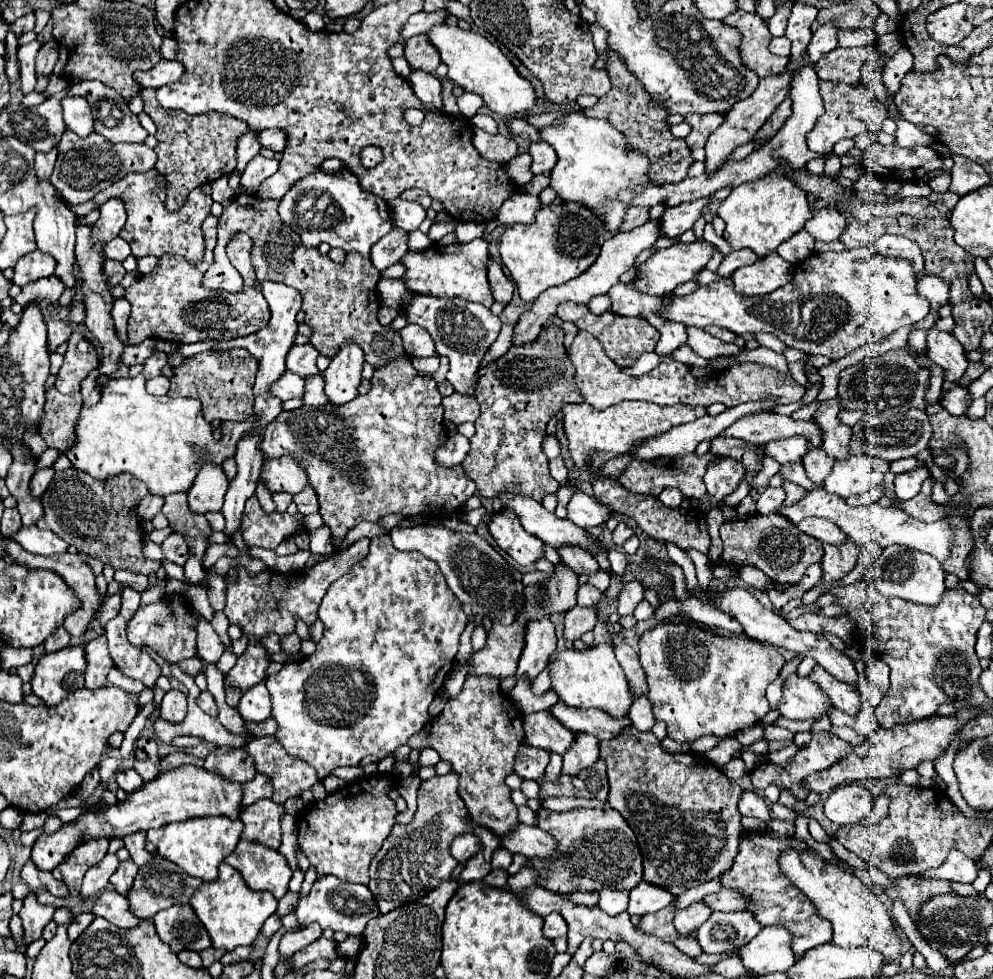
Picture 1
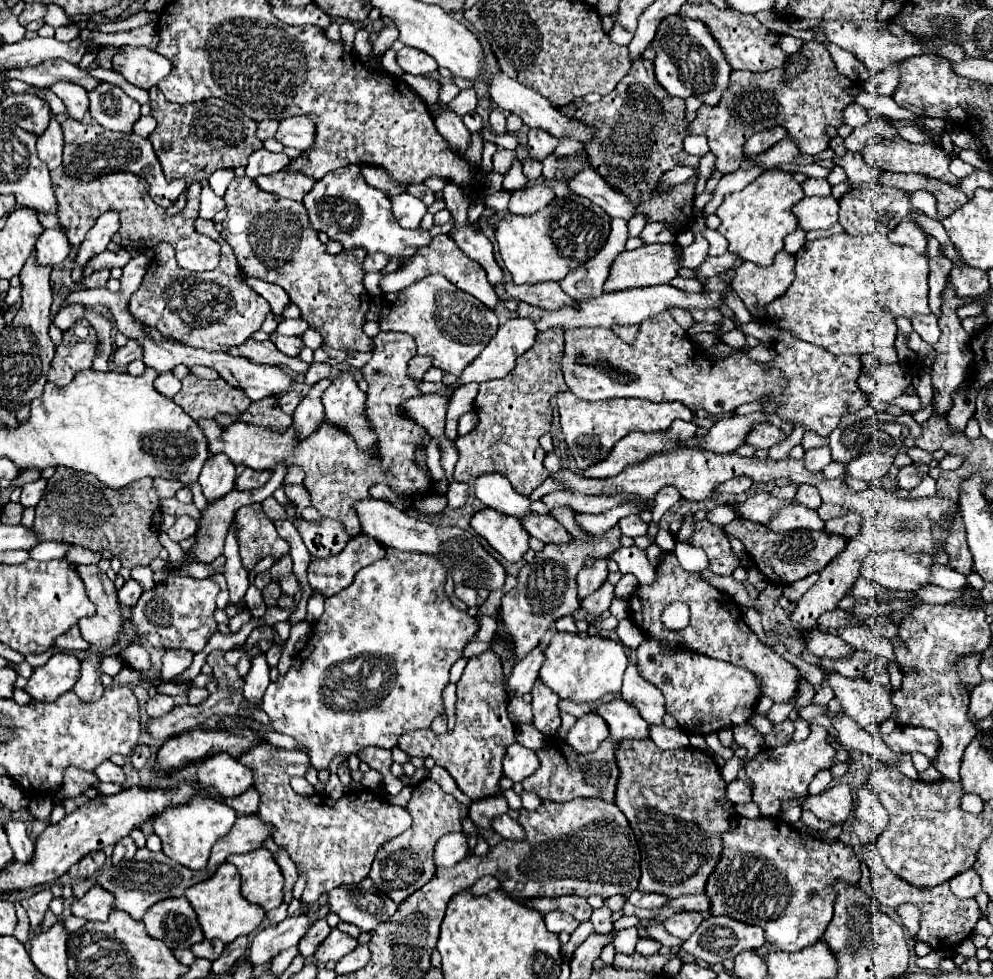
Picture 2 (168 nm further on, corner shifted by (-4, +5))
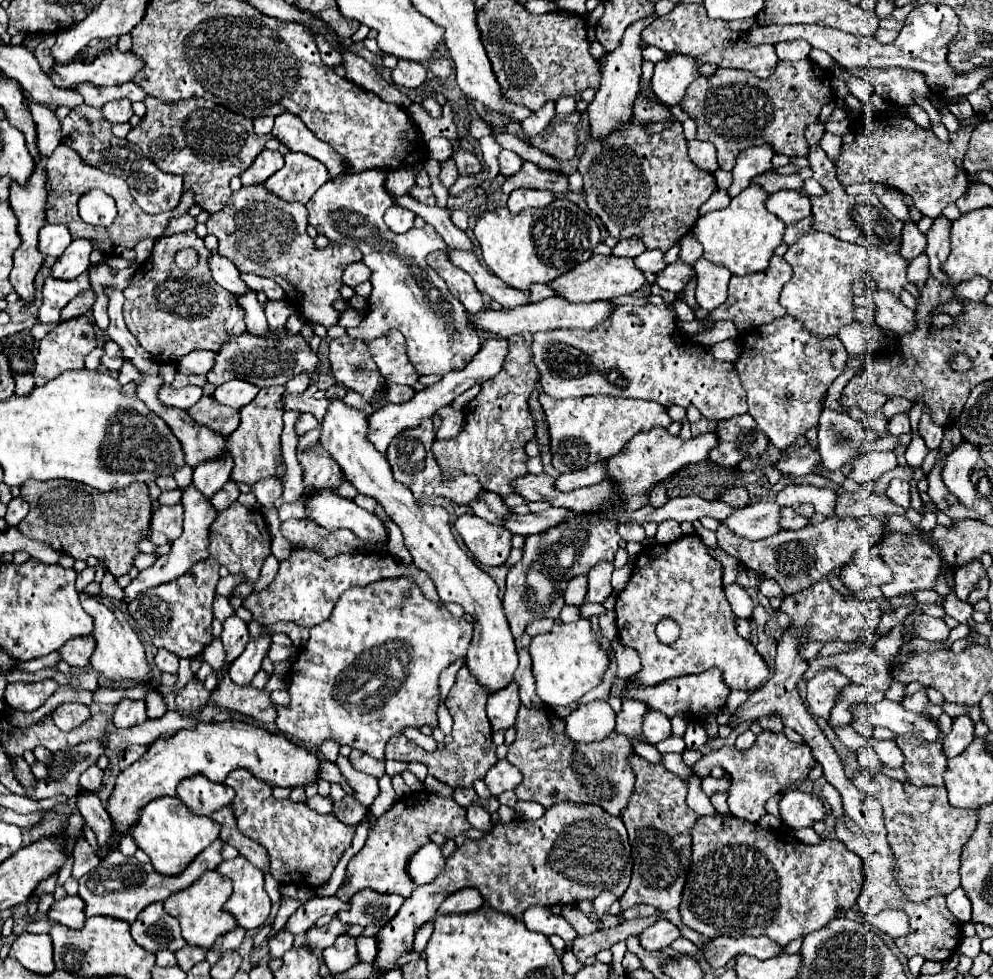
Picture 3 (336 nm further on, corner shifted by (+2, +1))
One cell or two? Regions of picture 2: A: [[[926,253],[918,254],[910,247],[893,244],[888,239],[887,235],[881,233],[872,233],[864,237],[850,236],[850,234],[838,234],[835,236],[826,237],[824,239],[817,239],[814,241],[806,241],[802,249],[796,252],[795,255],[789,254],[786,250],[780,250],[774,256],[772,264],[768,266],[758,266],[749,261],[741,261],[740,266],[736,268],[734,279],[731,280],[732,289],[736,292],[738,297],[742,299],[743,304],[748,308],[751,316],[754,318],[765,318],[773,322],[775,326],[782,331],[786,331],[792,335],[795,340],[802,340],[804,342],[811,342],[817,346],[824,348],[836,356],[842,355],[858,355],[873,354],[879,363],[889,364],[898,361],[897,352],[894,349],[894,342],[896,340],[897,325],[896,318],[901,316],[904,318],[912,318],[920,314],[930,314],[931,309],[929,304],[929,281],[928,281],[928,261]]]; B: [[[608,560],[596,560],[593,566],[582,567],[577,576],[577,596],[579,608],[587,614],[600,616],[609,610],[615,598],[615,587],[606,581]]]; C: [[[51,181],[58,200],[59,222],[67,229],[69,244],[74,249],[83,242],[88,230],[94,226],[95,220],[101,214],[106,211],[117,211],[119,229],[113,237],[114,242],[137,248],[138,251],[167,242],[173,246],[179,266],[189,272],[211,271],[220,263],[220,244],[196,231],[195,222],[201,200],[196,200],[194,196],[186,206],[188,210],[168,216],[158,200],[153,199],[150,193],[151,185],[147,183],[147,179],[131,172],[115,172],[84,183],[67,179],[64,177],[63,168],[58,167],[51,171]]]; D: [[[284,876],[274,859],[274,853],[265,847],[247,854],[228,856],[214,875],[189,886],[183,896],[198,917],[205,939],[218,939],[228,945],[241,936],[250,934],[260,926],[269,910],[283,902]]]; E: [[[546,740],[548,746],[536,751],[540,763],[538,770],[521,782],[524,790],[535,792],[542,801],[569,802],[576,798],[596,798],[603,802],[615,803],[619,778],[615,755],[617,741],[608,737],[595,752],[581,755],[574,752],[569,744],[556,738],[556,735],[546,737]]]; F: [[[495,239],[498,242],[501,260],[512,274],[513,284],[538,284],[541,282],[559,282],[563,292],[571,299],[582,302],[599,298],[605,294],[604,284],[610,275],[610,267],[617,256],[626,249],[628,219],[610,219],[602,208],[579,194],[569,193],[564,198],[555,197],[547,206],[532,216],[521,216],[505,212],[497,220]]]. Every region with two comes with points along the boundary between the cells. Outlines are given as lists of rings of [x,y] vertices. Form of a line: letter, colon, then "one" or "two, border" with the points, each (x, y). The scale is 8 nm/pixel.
A: two, border (795, 255), (793, 279), (781, 295), (773, 299), (764, 308), (764, 317)
B: two, border (605, 580), (595, 591), (579, 599)
C: one
D: two, border (227, 861), (234, 866), (240, 877), (241, 893), (248, 900), (256, 903), (266, 913)
E: one
F: two, border (611, 219), (610, 230), (603, 246), (590, 259), (574, 267), (559, 282)

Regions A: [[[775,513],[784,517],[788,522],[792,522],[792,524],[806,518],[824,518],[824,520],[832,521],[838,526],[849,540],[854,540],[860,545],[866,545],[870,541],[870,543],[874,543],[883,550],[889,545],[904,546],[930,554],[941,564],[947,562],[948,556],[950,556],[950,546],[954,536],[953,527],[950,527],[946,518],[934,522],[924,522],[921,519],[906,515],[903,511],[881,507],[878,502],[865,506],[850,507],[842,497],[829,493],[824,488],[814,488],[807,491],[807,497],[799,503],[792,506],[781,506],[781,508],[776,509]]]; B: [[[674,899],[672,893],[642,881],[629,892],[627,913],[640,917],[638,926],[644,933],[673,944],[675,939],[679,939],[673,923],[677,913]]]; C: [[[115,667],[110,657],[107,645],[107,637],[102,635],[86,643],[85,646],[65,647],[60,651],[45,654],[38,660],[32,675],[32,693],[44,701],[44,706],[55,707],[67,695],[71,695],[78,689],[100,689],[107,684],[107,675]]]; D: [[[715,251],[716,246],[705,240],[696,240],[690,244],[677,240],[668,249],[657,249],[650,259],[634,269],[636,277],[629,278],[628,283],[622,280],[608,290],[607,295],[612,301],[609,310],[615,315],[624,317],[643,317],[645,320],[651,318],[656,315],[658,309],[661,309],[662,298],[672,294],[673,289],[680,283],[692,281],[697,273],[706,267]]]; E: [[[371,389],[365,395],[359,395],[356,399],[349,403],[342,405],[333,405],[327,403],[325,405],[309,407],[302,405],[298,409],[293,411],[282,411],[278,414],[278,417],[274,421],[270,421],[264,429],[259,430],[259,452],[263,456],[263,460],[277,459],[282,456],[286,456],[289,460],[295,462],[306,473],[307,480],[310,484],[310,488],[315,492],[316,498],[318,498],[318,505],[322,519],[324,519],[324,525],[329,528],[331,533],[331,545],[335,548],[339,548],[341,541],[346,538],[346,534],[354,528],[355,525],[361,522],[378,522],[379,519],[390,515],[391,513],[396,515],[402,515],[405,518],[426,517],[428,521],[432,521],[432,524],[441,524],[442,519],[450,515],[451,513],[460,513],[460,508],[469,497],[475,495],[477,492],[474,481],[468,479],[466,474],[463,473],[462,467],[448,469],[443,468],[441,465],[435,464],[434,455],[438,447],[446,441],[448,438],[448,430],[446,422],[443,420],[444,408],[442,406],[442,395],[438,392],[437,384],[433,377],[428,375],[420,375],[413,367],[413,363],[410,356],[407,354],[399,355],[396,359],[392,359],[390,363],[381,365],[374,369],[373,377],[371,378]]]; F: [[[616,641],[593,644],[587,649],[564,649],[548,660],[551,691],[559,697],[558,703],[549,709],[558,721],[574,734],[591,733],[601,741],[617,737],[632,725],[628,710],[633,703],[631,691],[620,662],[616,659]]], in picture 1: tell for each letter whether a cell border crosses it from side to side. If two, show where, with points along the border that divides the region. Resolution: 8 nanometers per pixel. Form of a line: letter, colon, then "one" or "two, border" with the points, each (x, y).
A: one
B: two, border (673, 904), (668, 904), (655, 912), (644, 914), (640, 918)
C: two, border (84, 646), (85, 667), (84, 687)
D: two, border (632, 278), (633, 285), (639, 291), (662, 297)
E: one
F: two, border (559, 700), (571, 707), (599, 708), (610, 712), (614, 716), (627, 714)

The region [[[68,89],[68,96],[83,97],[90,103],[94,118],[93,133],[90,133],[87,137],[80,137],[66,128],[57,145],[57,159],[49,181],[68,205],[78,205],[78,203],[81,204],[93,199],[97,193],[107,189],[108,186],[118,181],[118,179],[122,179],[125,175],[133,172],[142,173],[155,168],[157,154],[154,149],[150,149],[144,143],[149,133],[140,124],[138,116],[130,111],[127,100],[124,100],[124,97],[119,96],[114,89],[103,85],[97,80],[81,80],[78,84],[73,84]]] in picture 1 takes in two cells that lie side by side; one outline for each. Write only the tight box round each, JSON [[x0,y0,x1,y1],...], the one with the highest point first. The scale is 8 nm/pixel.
[[68,80,148,143],[49,128,156,205]]

